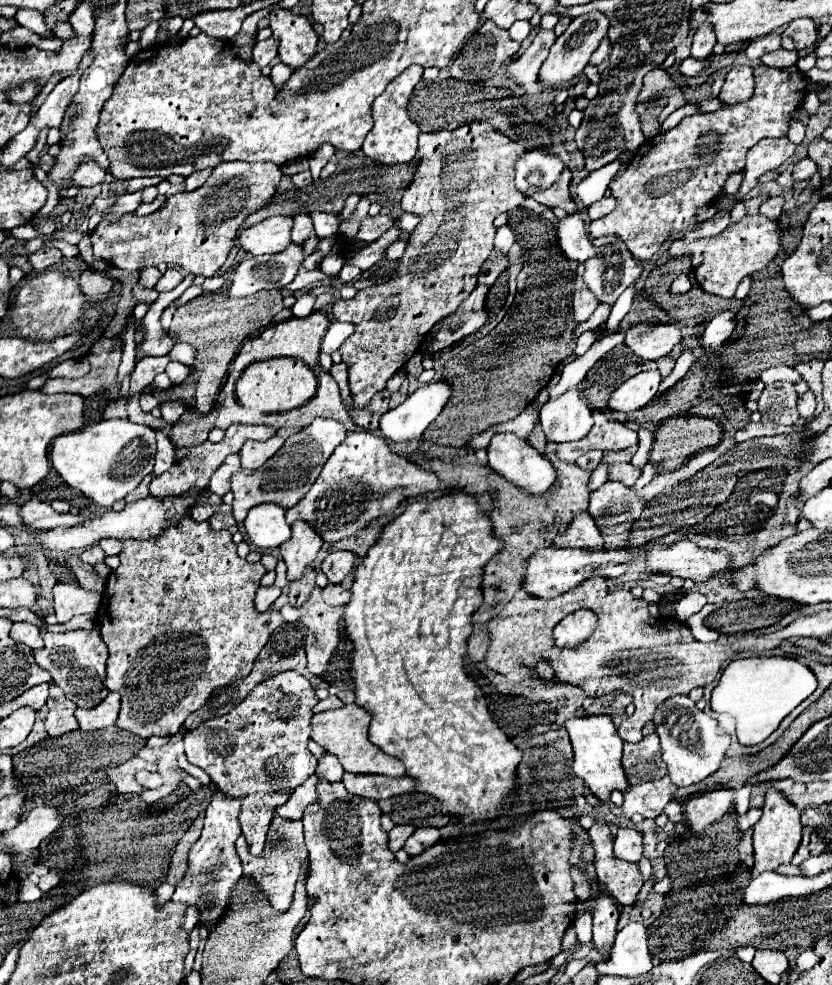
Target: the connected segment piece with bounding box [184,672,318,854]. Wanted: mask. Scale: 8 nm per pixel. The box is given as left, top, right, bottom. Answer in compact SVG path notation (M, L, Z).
M280 672L274 678L258 684L232 712L220 718L202 722L196 730L190 730L184 734L188 762L194 766L200 766L212 778L212 784L222 794L226 794L228 798L240 798L242 808L240 808L238 820L242 826L242 834L246 836L250 854L262 852L268 826L276 814L276 806L282 806L284 802L288 802L292 790L296 790L296 786L304 784L316 772L318 762L308 750L310 718L312 718L312 708L316 706L316 702L318 702L316 692L302 674Z

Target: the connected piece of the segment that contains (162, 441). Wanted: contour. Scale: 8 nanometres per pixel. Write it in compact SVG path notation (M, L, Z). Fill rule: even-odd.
M156 430L156 440L158 440L158 452L156 452L154 474L162 474L162 472L166 472L174 464L176 450L174 450L172 442L168 440L168 436L164 436L160 430Z

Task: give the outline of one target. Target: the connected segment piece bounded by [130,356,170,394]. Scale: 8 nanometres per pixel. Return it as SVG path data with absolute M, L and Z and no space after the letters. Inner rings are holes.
M160 356L160 358L144 358L136 364L136 370L132 372L130 378L130 392L142 392L146 386L152 384L154 376L164 372L166 364L170 362L168 356Z

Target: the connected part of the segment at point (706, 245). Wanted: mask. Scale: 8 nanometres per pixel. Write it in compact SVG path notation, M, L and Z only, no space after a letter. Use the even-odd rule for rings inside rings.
M744 216L738 224L728 226L722 234L712 238L702 238L694 242L672 240L670 256L676 258L682 254L690 254L694 274L702 290L716 294L720 298L732 298L742 278L752 276L754 272L766 268L776 258L780 250L780 238L782 238L782 228L776 220L770 220L766 216Z

